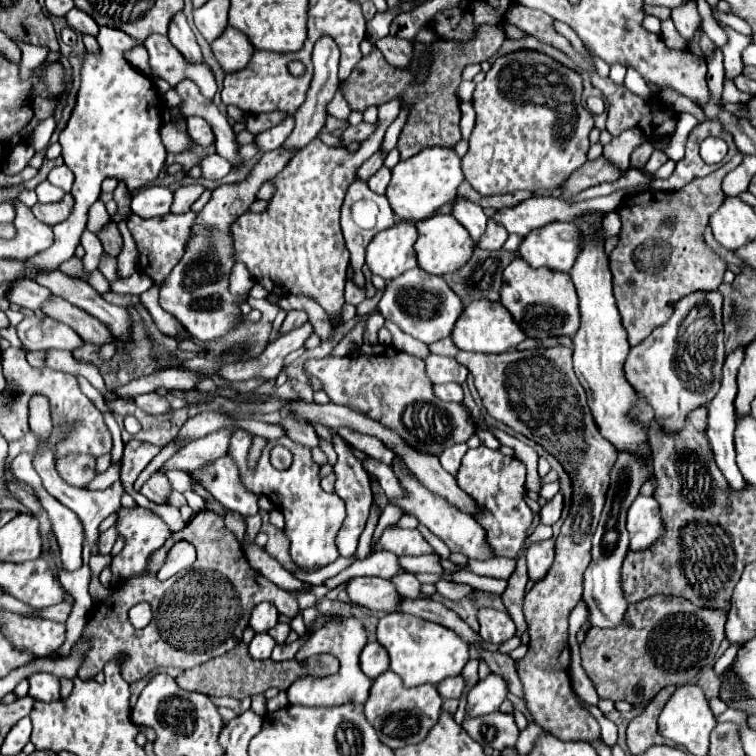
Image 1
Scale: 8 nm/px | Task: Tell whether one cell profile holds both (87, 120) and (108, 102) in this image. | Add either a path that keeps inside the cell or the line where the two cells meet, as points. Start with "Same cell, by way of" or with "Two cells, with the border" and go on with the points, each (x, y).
Same cell, by way of (101, 112)

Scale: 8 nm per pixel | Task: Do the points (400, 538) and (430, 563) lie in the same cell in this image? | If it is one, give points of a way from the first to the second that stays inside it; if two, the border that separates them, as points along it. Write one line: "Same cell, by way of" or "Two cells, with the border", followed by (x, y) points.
Two cells, with the border (398, 558), (406, 556), (420, 557), (421, 555), (426, 555), (434, 552)

